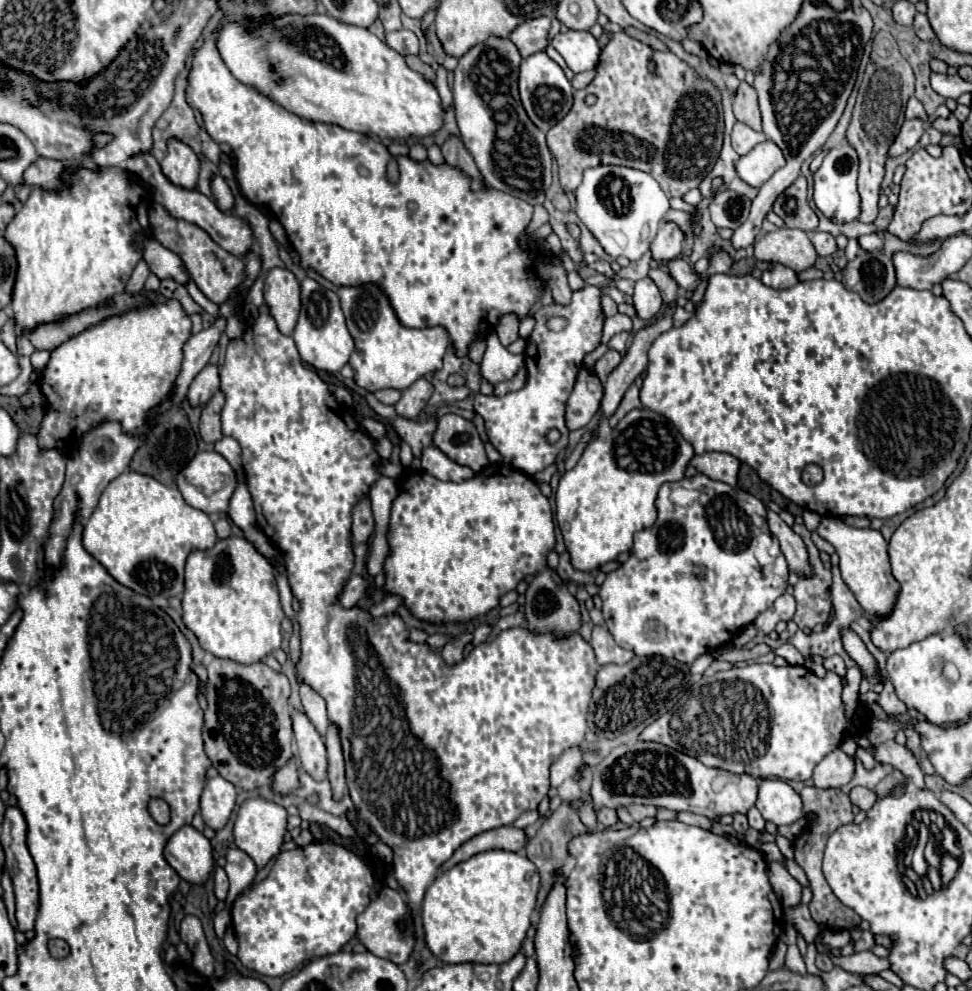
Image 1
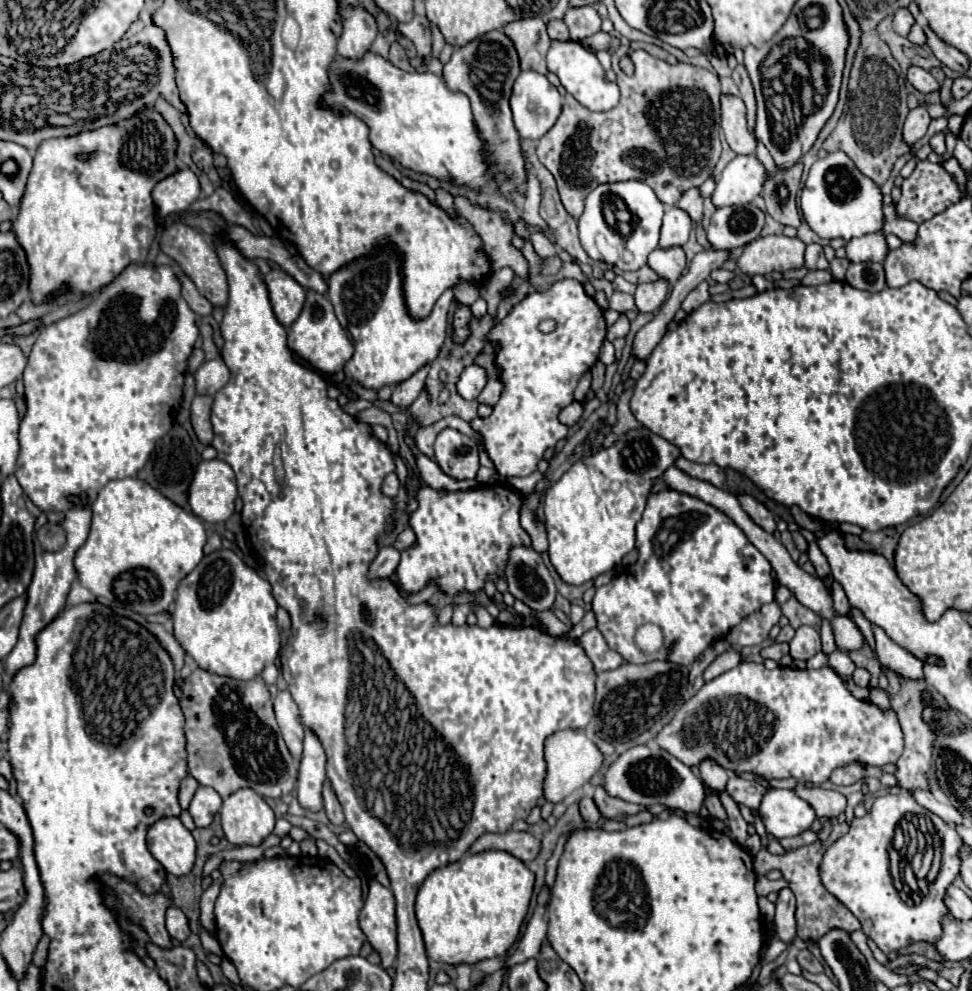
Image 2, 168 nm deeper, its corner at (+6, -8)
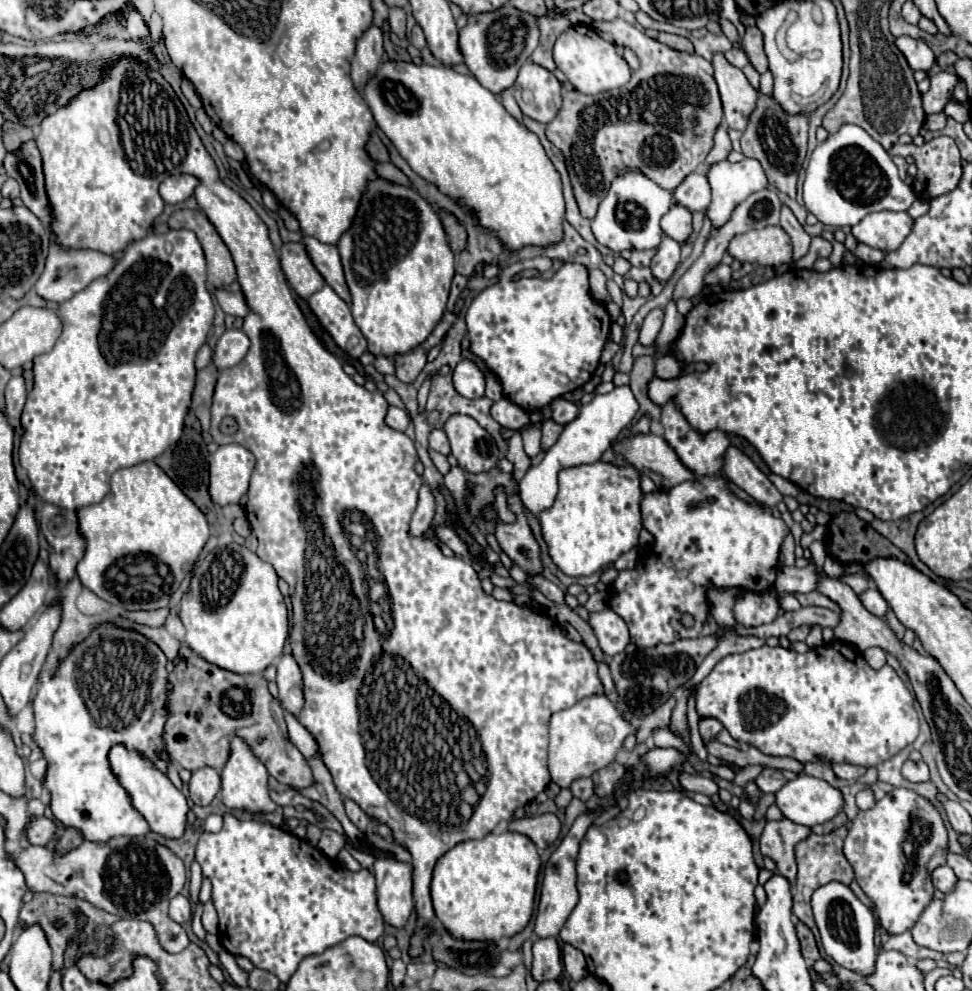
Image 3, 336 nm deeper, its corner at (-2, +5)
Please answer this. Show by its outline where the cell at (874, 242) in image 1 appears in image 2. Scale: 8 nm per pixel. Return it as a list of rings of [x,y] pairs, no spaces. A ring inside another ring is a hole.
[[[871,233],[863,237],[853,237],[845,245],[845,251],[847,251],[847,259],[853,263],[859,263],[859,261],[883,263],[885,255],[889,253],[889,245],[883,233]]]

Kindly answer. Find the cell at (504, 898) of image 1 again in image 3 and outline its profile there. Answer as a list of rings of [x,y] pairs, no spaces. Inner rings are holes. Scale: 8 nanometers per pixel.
[[[517,832],[489,834],[483,840],[467,840],[445,852],[433,870],[431,880],[431,898],[437,920],[459,940],[489,940],[497,942],[499,938],[511,938],[521,932],[533,914],[533,900],[537,888],[537,874],[541,860],[535,844]]]

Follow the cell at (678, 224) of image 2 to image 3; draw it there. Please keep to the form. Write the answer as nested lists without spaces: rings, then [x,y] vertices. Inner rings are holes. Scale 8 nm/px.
[[[693,172],[689,174],[675,190],[673,190],[673,202],[677,206],[687,208],[691,214],[693,212],[705,212],[711,202],[711,190],[707,176],[703,172]]]

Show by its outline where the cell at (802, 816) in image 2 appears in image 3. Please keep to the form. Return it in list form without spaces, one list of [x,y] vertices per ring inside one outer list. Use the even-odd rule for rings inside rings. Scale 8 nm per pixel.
[[[807,774],[787,782],[775,794],[775,804],[785,818],[809,828],[831,820],[843,810],[841,792],[825,780],[817,780]]]

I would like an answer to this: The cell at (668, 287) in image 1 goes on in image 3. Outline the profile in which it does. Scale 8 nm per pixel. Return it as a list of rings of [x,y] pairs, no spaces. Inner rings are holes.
[[[633,250],[629,262],[631,262],[633,266],[639,266],[639,268],[649,266],[651,260],[653,260],[653,256],[655,256],[655,252],[657,252],[657,250]]]

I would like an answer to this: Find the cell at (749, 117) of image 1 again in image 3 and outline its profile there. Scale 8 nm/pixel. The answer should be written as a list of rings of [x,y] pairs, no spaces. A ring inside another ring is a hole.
[[[749,26],[745,30],[745,36],[741,38],[741,50],[749,56],[749,62],[759,74],[767,72],[767,58],[761,46],[761,32],[755,26]]]

